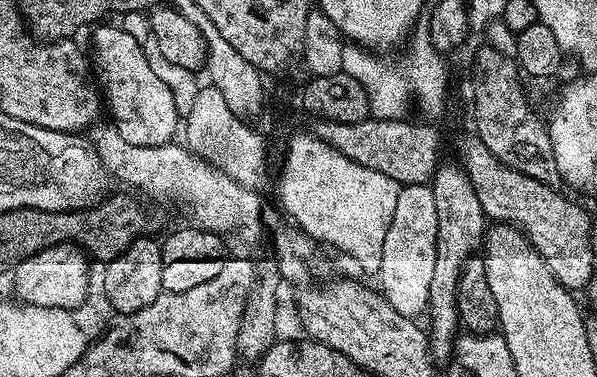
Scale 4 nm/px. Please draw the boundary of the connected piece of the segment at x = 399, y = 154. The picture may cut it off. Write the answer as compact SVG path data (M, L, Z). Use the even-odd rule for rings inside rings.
M373 116L360 123L319 120L312 133L317 140L332 146L340 155L352 159L354 163L360 163L360 167L388 175L388 179L398 182L399 186L424 184L433 178L439 167L438 152L442 149L442 137L430 126L433 124L413 125L406 120L382 120Z

